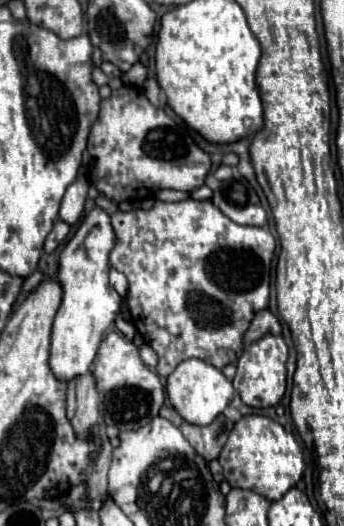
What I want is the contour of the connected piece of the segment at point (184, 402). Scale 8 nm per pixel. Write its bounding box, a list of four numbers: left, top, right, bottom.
[166,359,236,425]

